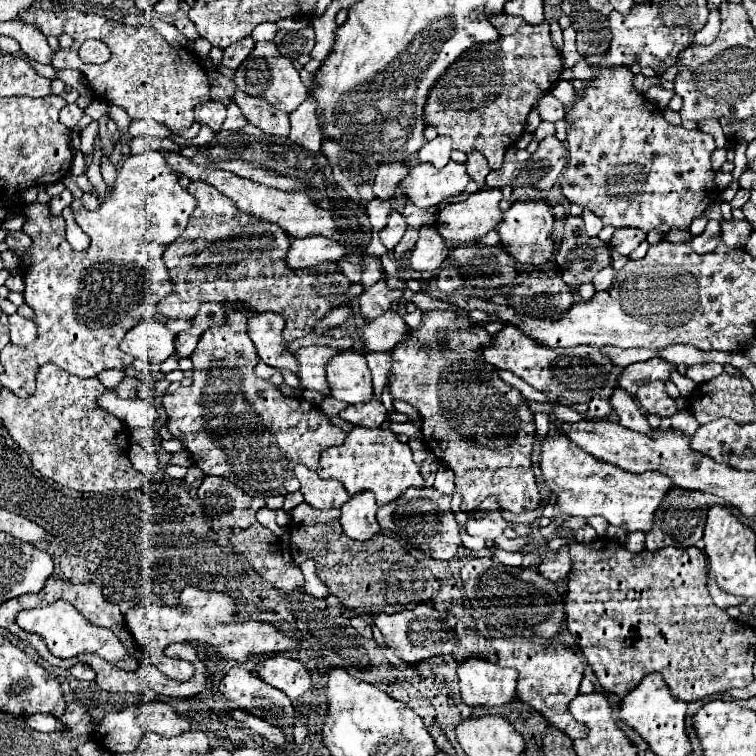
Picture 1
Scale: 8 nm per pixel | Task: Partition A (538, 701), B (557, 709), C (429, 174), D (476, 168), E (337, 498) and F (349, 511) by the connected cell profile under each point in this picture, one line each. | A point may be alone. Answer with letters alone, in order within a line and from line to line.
A B
C
D
E
F

